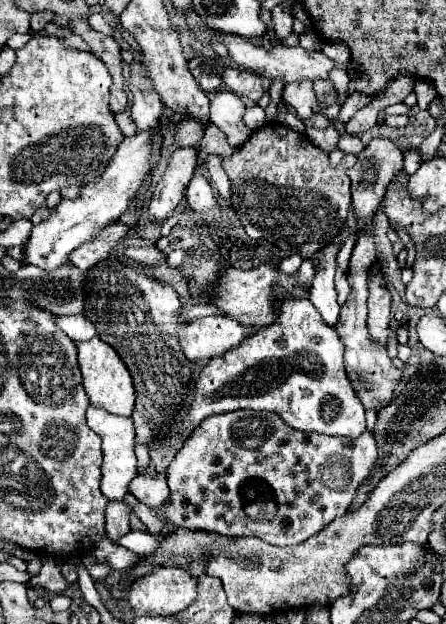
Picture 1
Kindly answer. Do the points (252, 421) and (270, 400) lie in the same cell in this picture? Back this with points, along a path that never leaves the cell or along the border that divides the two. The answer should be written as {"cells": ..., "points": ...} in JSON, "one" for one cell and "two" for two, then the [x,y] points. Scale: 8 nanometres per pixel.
{"cells":"two","points":[[214,415],[222,415],[243,409],[275,412],[275,415],[281,416],[282,420],[286,421],[286,424],[297,430]]}

